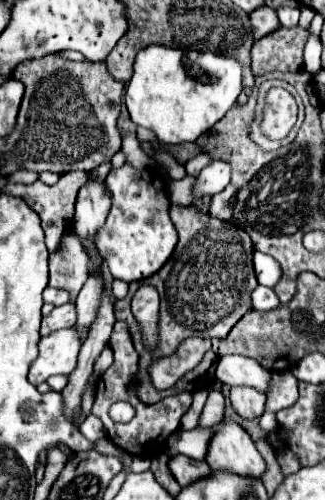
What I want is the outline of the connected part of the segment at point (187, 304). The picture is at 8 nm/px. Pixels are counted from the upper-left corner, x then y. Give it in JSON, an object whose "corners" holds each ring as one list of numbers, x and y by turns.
{"corners":[[171,207,171,221,179,233,179,243,171,255,171,259,165,263,157,275,147,279,147,285,151,283,159,295,161,295,161,317,159,317,159,347,155,351,147,351,141,345,139,325,131,312,132,296,138,290,141,282,129,284,129,291,125,299,115,303,115,319,125,321,129,325,129,333,133,339,133,345,139,353,139,371,141,381,137,387,137,395,143,403,157,403,163,397,177,395,181,391,199,391,207,389,215,383,215,365,217,357,203,357,203,361,187,373,179,383,175,383,171,389,159,391,155,389,149,379,149,361,169,357,177,351,179,343,187,337,225,337,231,327,251,309,251,291,259,285,253,271,253,243,249,235,231,225,223,223,219,219,209,217,207,213,199,213,195,207]]}

